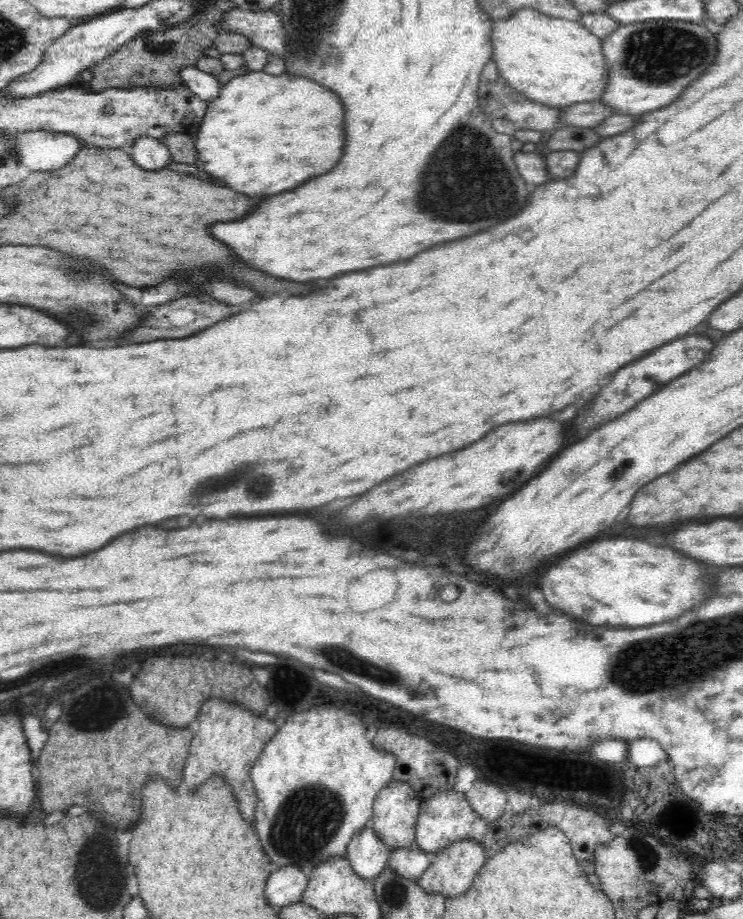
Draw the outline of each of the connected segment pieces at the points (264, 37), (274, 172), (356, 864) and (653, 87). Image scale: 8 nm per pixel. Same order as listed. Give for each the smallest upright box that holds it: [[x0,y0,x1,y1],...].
[[214,6,286,56],[192,71,344,196],[346,821,392,882],[599,20,717,117]]

